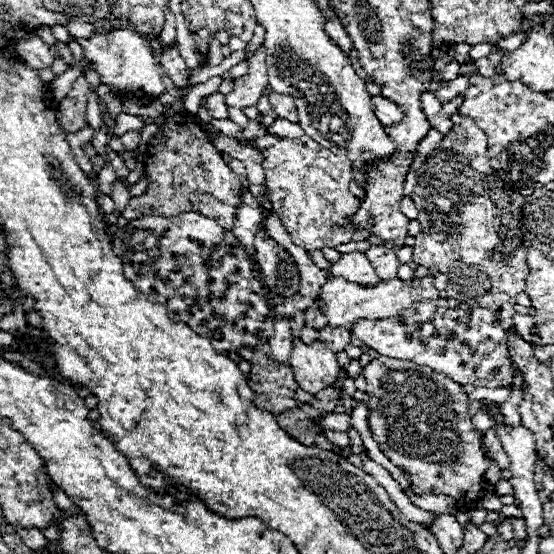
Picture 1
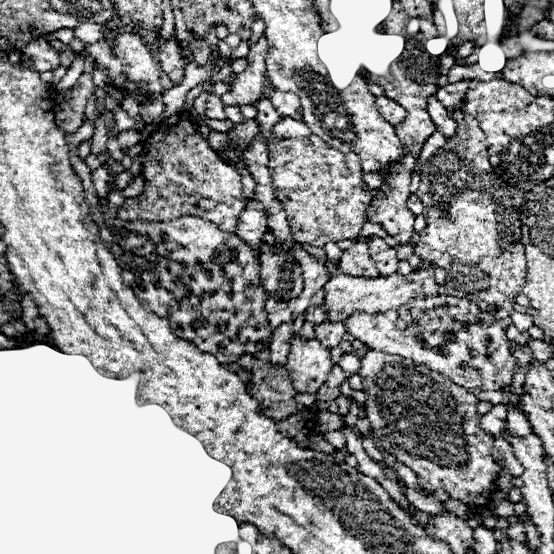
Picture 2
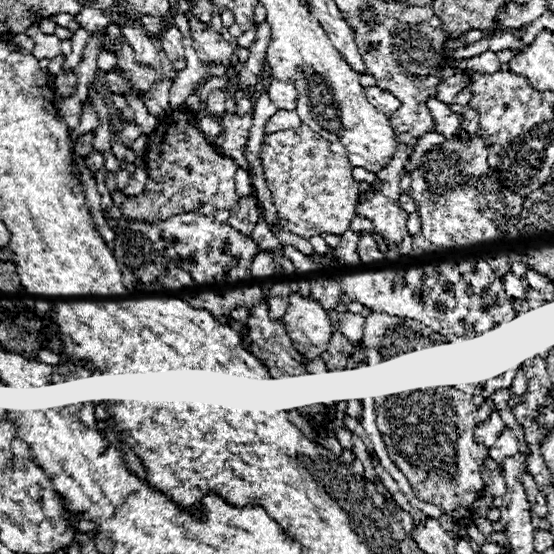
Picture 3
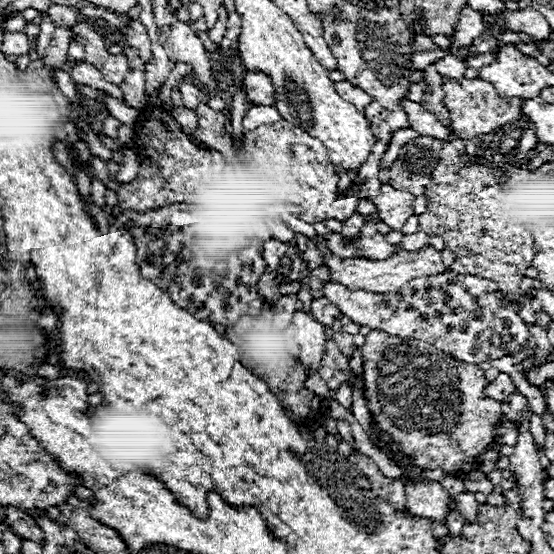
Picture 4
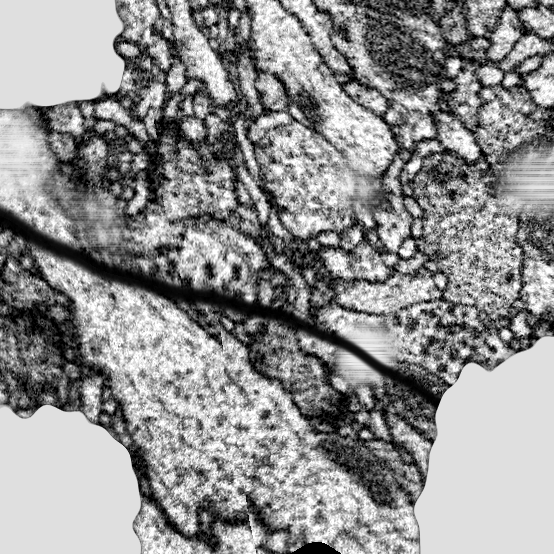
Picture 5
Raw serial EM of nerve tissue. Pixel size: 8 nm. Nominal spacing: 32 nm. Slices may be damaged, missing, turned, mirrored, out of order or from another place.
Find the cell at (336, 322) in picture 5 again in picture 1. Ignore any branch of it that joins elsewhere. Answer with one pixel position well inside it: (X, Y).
(468, 343)

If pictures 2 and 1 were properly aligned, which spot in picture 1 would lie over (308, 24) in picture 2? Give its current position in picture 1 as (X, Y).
(306, 23)

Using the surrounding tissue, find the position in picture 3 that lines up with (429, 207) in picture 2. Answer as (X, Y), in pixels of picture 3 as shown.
(421, 207)

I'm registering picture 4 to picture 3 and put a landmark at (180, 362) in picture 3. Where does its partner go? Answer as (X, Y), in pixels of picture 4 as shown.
(182, 378)

